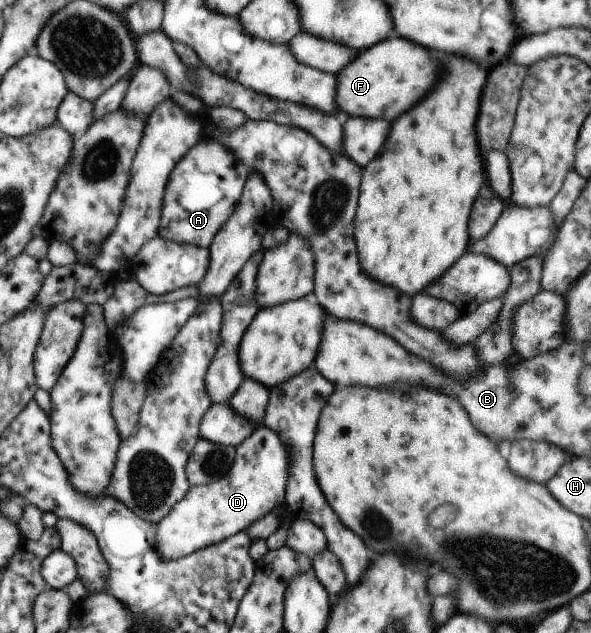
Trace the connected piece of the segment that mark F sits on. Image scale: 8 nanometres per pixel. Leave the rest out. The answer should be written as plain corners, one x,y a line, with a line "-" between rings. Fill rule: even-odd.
394,37
362,51
340,71
340,91
336,95
336,105
342,109
344,116
348,113
352,117
376,117
394,121
400,113
418,103
436,81
438,61
430,59
428,51
424,51
420,45

